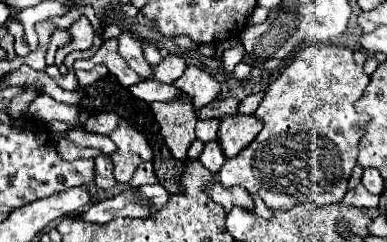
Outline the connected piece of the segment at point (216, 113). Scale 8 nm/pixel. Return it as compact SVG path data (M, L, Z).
M233 97L215 99L207 107L197 111L197 119L201 119L201 121L203 119L223 119L227 115L235 115L237 113L237 105L239 105L239 101L233 99Z

